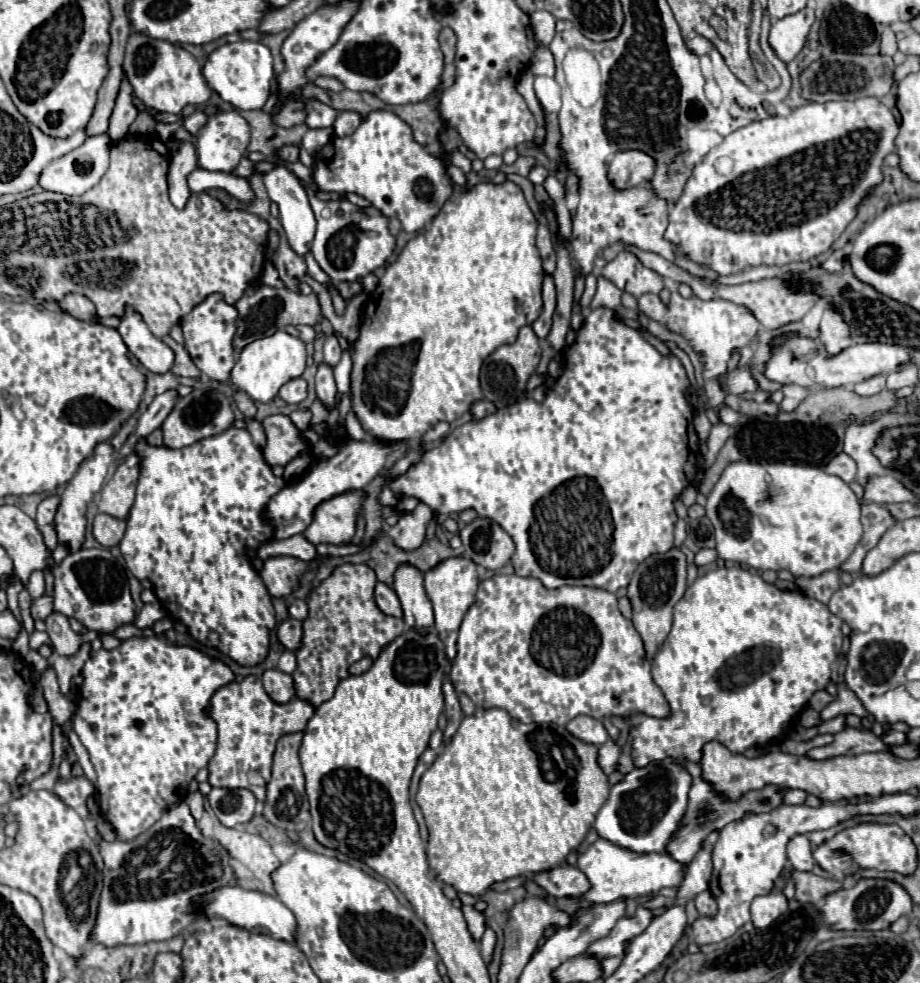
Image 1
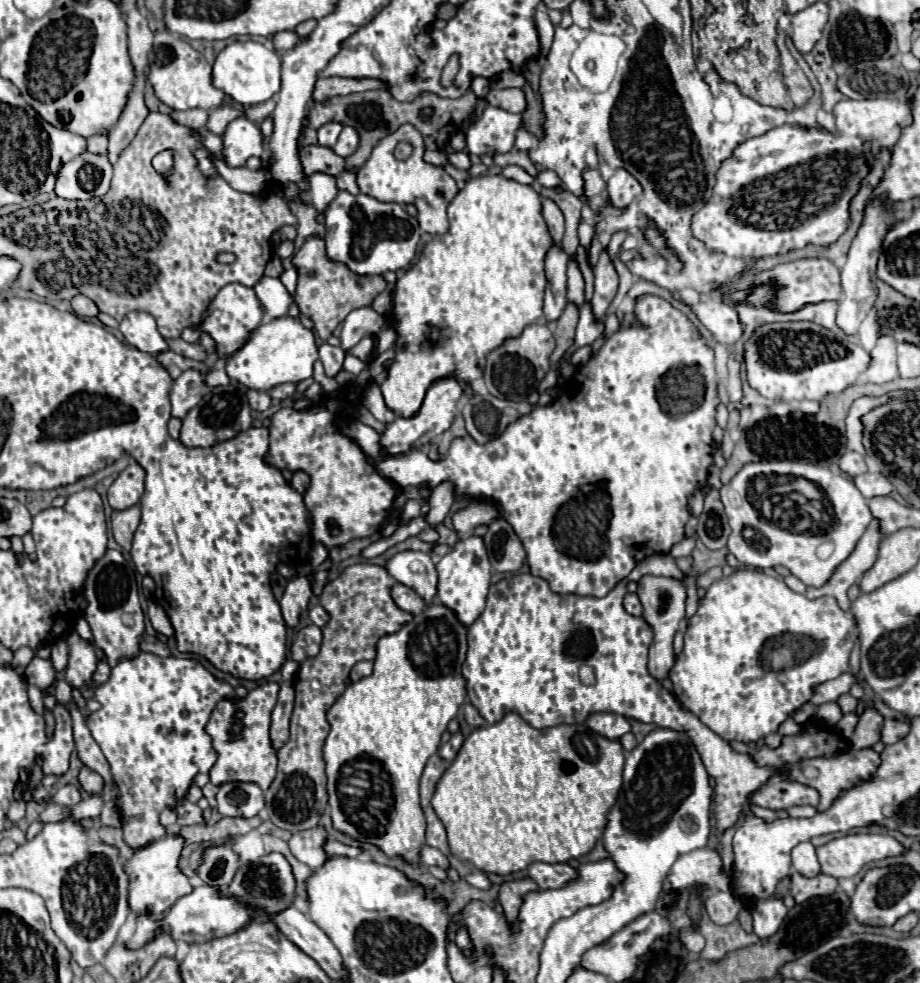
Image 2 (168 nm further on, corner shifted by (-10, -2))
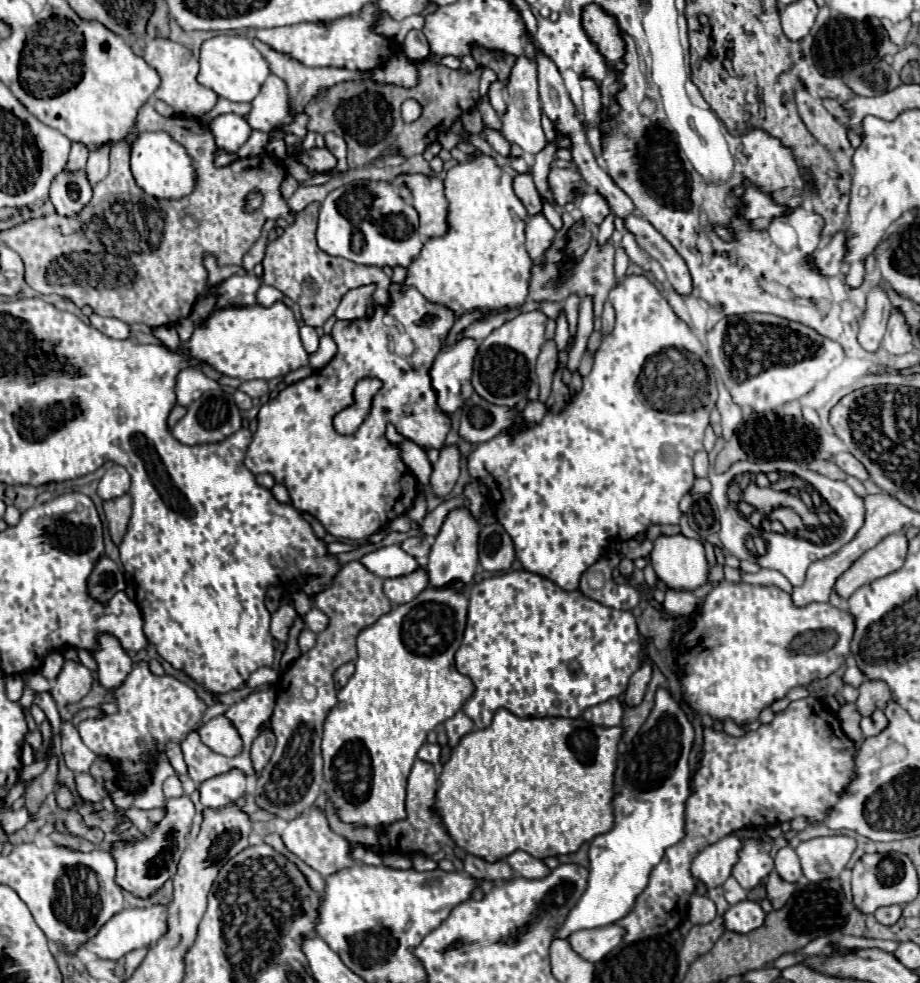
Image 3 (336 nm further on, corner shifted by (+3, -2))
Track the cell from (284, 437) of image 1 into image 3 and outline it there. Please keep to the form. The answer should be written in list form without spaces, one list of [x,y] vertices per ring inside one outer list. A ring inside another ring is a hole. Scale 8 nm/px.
[[[399,283],[399,285],[391,285],[391,287],[389,287],[389,293],[391,293],[391,301],[393,301],[391,313],[395,315],[397,323],[403,325],[403,329],[401,329],[401,331],[393,331],[393,333],[387,331],[387,327],[385,327],[385,323],[383,323],[383,313],[379,313],[379,307],[377,307],[377,313],[373,315],[373,319],[359,319],[359,321],[353,321],[351,325],[349,325],[347,321],[337,321],[335,327],[333,327],[333,339],[335,339],[339,351],[337,351],[337,355],[333,357],[333,361],[329,361],[323,369],[315,371],[315,373],[309,375],[307,379],[289,385],[289,387],[283,389],[275,399],[267,401],[267,403],[261,407],[261,411],[259,411],[259,415],[257,415],[259,427],[257,427],[257,433],[253,435],[253,441],[251,441],[251,445],[249,445],[249,449],[247,449],[247,455],[245,455],[245,467],[247,467],[251,473],[255,473],[255,475],[259,475],[259,473],[271,473],[271,475],[275,477],[277,483],[283,483],[283,485],[287,487],[289,497],[291,497],[291,503],[293,503],[293,507],[295,507],[297,511],[313,515],[313,517],[325,527],[327,533],[331,533],[333,537],[339,537],[339,539],[351,539],[351,541],[363,541],[363,539],[367,539],[369,535],[373,535],[375,531],[379,531],[385,523],[393,521],[397,515],[407,513],[407,511],[411,509],[415,497],[417,497],[417,491],[415,491],[415,483],[417,483],[417,481],[415,481],[413,473],[403,465],[403,461],[401,461],[401,457],[399,457],[399,449],[395,449],[395,447],[393,447],[391,443],[387,443],[387,439],[385,439],[385,425],[387,425],[387,423],[395,423],[397,431],[399,431],[401,435],[405,435],[407,439],[415,441],[419,447],[435,447],[435,449],[441,449],[441,447],[443,447],[443,441],[445,441],[445,435],[447,435],[447,431],[449,431],[449,417],[443,415],[443,413],[437,409],[437,405],[435,405],[435,391],[431,389],[431,379],[429,379],[429,373],[427,373],[427,371],[429,371],[429,367],[431,367],[433,357],[441,351],[441,345],[443,345],[443,341],[445,341],[449,329],[451,329],[453,323],[455,323],[455,317],[453,317],[453,313],[451,313],[449,309],[445,309],[445,307],[441,307],[441,305],[435,305],[435,303],[429,303],[429,301],[427,301],[417,289],[413,289],[413,287],[405,287],[405,285]],[[367,377],[377,377],[377,379],[381,379],[381,381],[383,381],[383,387],[381,387],[379,393],[373,397],[369,415],[367,415],[365,421],[359,425],[359,429],[357,429],[355,433],[351,433],[351,435],[341,435],[341,433],[337,433],[335,427],[333,427],[333,417],[335,417],[337,413],[341,413],[343,409],[347,409],[347,407],[351,407],[351,405],[355,403],[353,389],[355,389],[355,385],[357,385],[359,379],[367,379]]]

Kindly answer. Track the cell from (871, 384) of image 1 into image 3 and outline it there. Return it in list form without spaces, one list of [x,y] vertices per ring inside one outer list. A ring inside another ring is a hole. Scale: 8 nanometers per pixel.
[[[883,285],[875,287],[867,297],[867,307],[859,321],[859,345],[869,351],[877,353],[881,347],[881,339],[885,335],[885,327],[891,315],[891,303],[883,291]]]

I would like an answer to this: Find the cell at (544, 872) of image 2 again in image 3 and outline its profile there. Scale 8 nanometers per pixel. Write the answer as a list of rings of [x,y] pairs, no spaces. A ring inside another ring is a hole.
[[[515,851],[513,855],[507,857],[507,863],[513,867],[513,871],[519,877],[525,879],[543,879],[549,875],[549,867],[525,851]]]

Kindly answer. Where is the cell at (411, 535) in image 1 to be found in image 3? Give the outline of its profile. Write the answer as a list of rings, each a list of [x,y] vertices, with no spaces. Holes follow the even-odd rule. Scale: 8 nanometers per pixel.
[[[443,447],[437,463],[433,463],[429,487],[435,497],[447,497],[459,477],[459,451],[455,447]]]

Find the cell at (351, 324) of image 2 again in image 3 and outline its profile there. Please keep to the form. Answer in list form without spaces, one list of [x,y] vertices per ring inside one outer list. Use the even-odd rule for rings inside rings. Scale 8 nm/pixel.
[[[367,285],[367,287],[357,287],[357,289],[351,289],[339,303],[337,311],[335,311],[335,317],[339,321],[347,321],[347,323],[353,323],[357,319],[361,319],[365,315],[365,307],[367,303],[371,303],[371,293],[373,293],[375,285]]]

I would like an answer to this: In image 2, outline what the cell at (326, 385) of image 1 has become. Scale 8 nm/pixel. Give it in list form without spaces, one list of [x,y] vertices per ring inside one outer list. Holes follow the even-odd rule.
[[[322,343],[318,347],[318,353],[320,353],[320,361],[324,363],[326,375],[334,377],[342,369],[342,361],[344,361],[346,353],[340,347],[332,347],[330,343]]]

